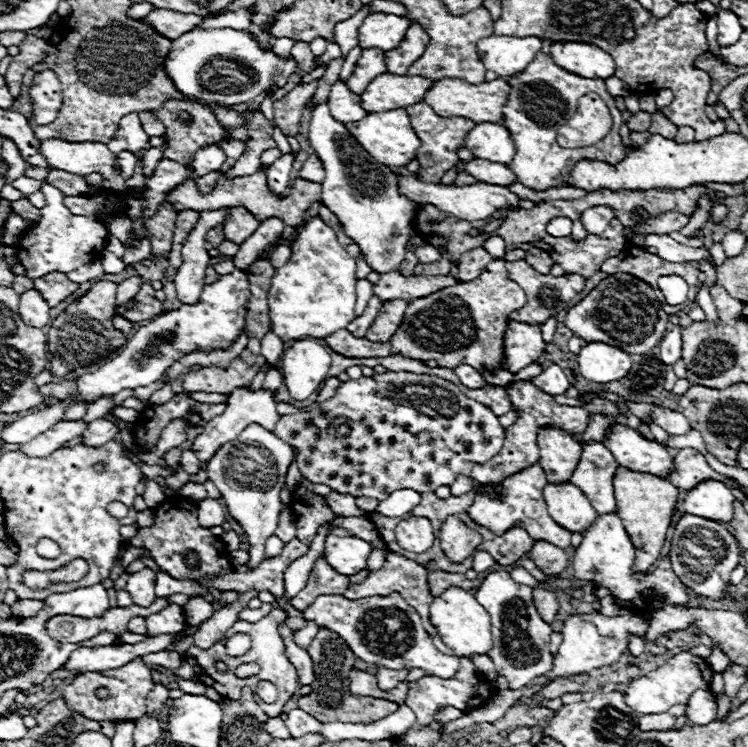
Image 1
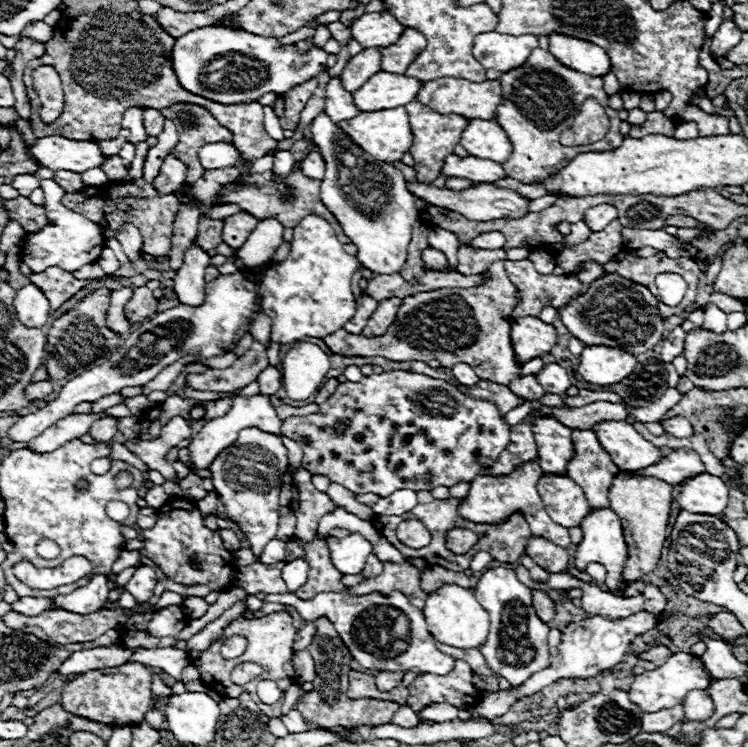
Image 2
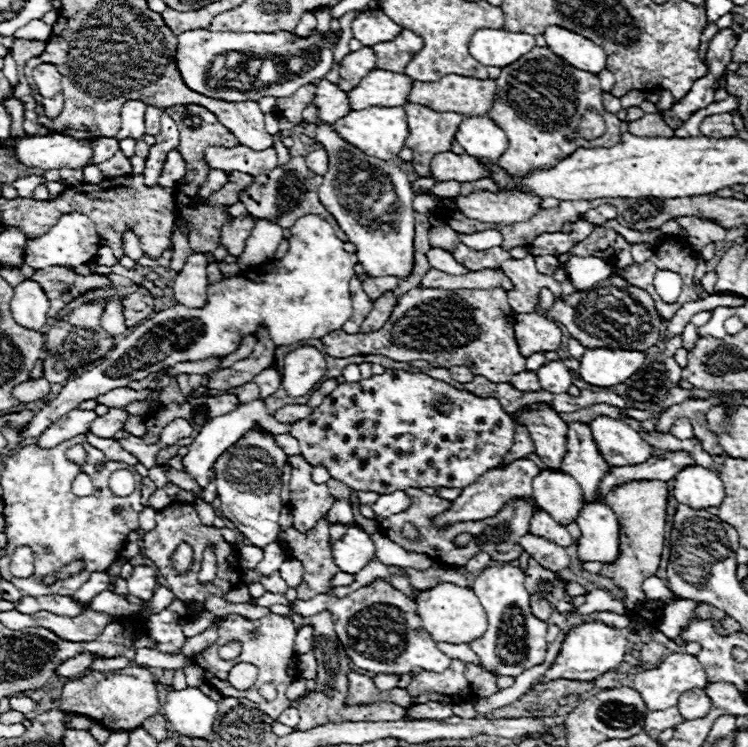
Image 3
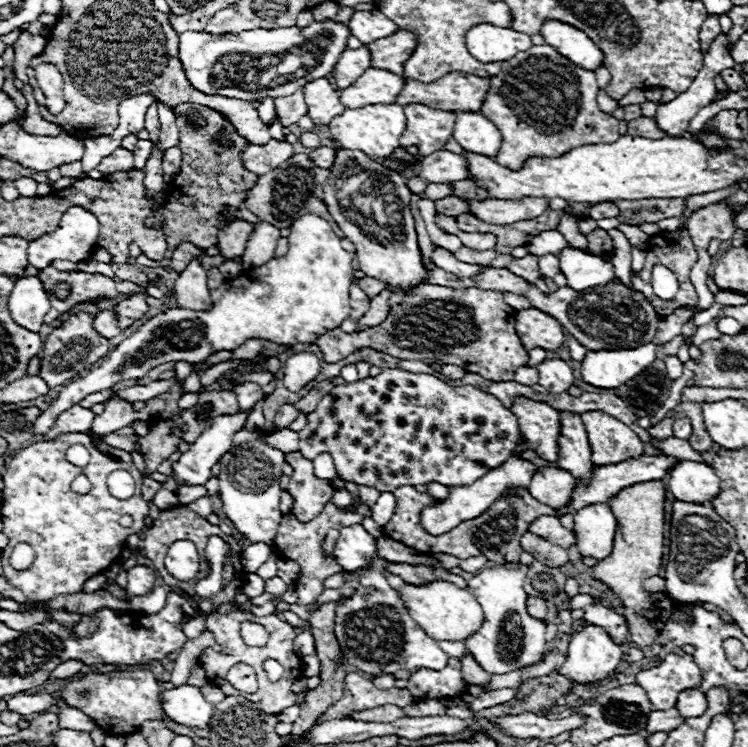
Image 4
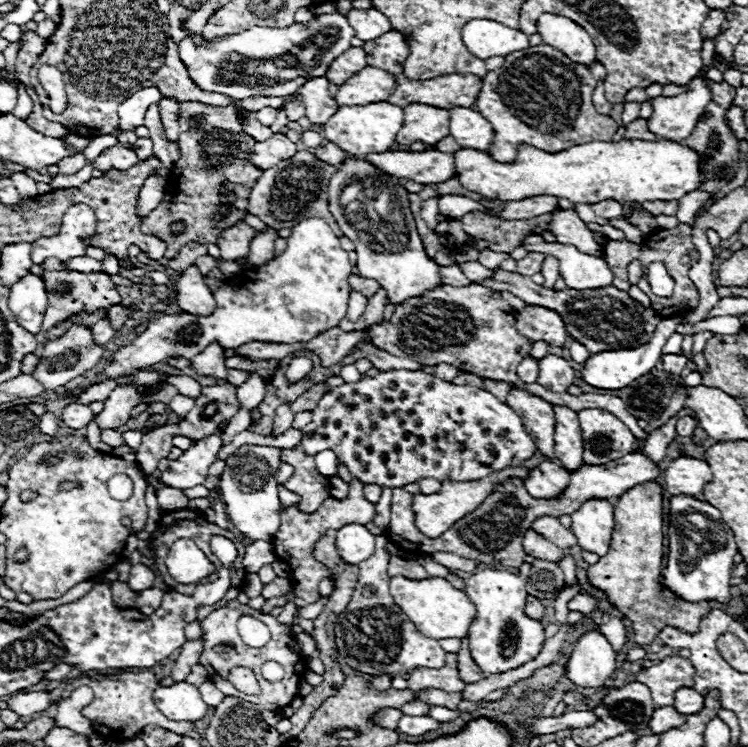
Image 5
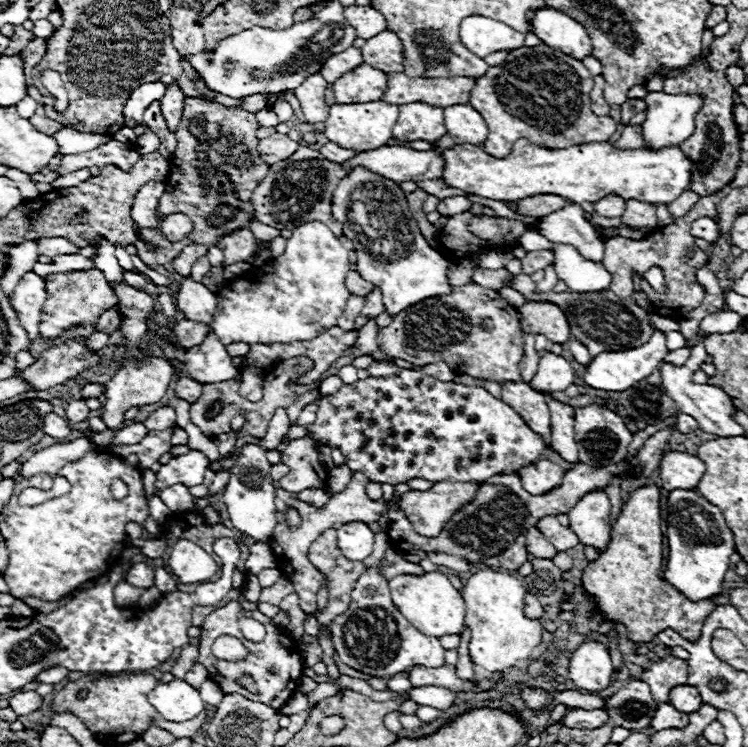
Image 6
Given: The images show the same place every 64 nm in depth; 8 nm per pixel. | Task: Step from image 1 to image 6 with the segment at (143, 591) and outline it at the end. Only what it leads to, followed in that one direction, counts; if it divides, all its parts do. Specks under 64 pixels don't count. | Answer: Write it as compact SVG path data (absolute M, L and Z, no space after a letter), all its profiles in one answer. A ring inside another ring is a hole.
M146 562L134 564L128 570L126 582L130 582L132 586L138 586L138 588L150 588L154 584L154 570L152 570L152 566L146 564Z

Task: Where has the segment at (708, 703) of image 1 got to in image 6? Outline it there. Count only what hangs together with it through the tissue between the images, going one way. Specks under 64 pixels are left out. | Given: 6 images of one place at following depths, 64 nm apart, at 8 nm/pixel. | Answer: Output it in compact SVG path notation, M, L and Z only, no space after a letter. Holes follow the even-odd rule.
M688 684L672 688L668 698L670 698L670 704L672 704L678 712L684 712L684 714L696 712L696 710L702 706L700 694L696 692L696 688L692 688L692 686L688 686Z

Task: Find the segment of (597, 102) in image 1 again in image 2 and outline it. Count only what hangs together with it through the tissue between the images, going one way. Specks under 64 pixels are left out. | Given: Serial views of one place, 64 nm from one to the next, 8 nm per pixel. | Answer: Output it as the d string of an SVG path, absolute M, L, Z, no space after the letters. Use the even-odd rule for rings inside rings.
M586 100L578 112L578 118L574 120L572 128L568 128L560 142L564 146L580 146L580 144L592 144L596 140L602 140L608 132L608 118L604 114L604 108L596 104L594 100Z

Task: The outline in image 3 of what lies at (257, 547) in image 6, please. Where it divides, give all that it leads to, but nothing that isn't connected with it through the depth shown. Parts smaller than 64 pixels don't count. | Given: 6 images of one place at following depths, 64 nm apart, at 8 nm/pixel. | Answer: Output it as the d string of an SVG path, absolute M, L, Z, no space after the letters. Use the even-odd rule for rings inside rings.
M242 546L238 548L238 562L242 568L256 568L264 558L264 550L256 546Z

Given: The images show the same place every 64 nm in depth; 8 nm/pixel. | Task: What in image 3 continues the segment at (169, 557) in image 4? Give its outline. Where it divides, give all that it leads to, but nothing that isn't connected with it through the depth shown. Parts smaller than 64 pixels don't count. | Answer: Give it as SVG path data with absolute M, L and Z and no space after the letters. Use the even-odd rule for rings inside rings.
M182 542L182 544L176 548L176 552L173 553L172 558L170 558L170 566L172 566L176 572L184 574L184 572L190 570L192 562L194 562L192 546L186 544L186 542Z

